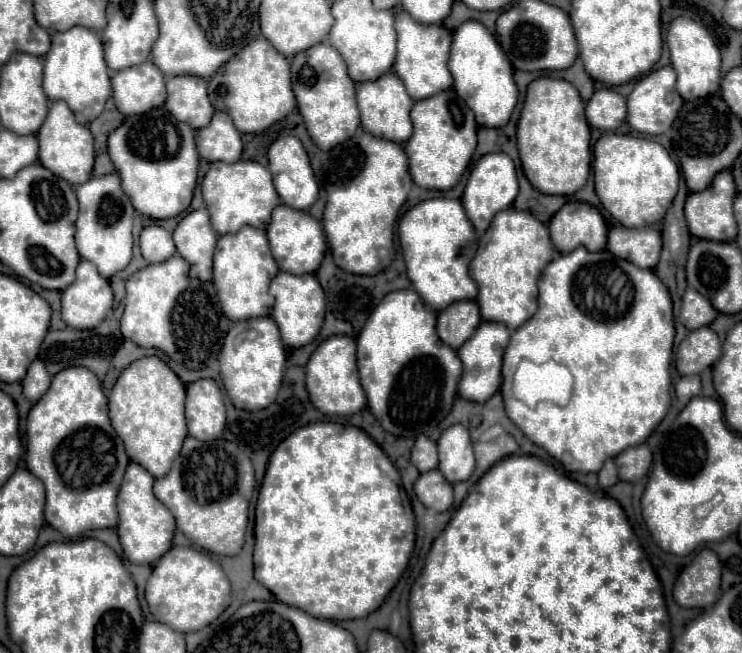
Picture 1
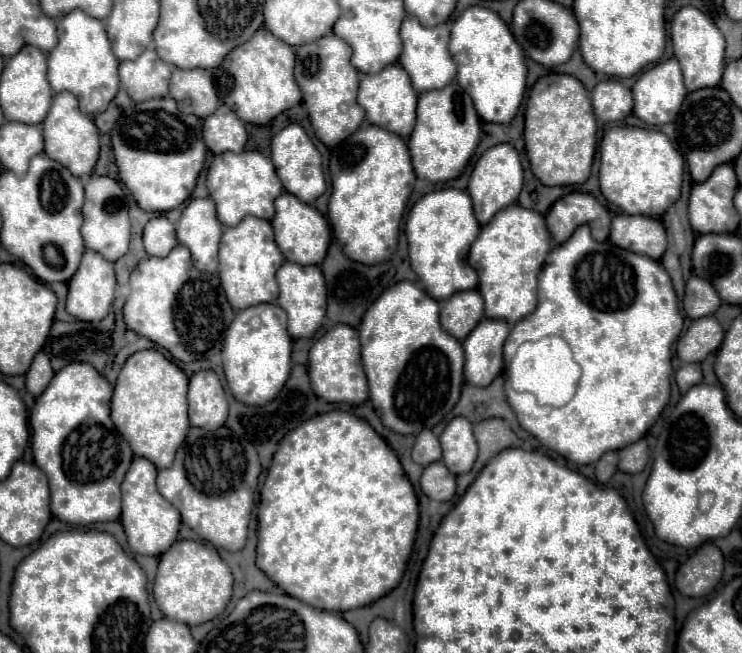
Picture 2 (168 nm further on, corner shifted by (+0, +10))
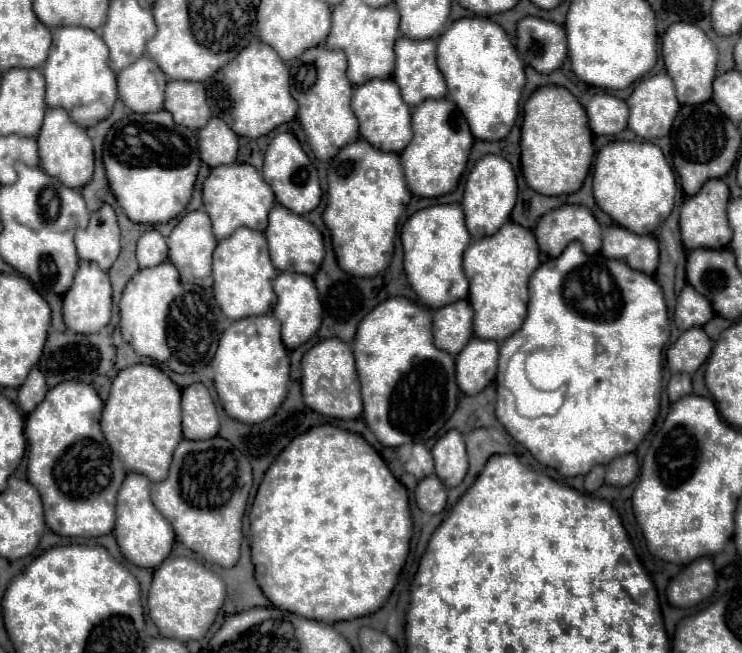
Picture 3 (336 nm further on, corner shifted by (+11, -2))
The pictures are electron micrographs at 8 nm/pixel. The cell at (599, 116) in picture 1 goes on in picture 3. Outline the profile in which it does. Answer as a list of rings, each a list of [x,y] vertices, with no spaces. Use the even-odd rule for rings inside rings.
[[[596,94],[586,106],[590,128],[596,136],[612,136],[626,128],[628,106],[610,94]]]

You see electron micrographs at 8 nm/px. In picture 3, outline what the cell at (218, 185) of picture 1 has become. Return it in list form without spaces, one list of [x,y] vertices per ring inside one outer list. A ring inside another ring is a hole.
[[[232,164],[212,168],[202,186],[204,208],[212,220],[212,230],[218,240],[228,238],[236,228],[246,226],[264,232],[268,226],[268,212],[274,206],[274,192],[264,182],[262,174],[250,164]]]

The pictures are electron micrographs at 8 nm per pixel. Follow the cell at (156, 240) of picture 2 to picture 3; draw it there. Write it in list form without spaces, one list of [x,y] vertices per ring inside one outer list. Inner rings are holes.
[[[148,230],[142,234],[136,246],[136,258],[140,268],[152,268],[168,260],[166,238],[158,230]]]

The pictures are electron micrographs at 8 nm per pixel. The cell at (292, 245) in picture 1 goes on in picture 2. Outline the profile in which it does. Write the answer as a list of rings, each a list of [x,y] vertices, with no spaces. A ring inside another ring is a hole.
[[[285,192],[275,200],[275,218],[271,220],[271,224],[275,230],[275,242],[287,262],[295,262],[295,264],[321,264],[323,262],[327,254],[327,246],[329,246],[329,226],[317,208]]]

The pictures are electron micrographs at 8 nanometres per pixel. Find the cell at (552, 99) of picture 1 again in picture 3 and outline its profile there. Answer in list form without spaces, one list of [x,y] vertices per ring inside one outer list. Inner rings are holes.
[[[542,86],[524,104],[522,172],[532,190],[544,196],[564,196],[580,190],[594,156],[592,130],[580,102],[562,86]]]

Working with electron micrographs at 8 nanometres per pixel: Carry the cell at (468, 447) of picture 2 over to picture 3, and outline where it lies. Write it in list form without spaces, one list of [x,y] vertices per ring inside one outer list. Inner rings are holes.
[[[450,430],[438,440],[432,448],[432,456],[436,462],[436,476],[440,476],[448,488],[454,488],[464,480],[468,470],[468,456],[462,434],[458,430]]]

